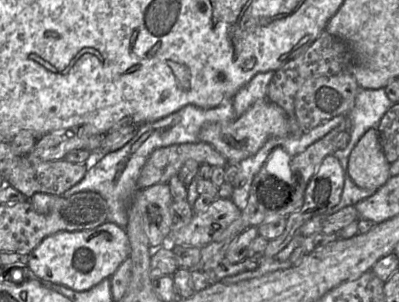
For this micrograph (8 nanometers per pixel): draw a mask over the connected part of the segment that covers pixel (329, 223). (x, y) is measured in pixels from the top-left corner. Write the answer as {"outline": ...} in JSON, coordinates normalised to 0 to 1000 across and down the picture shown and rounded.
{"outline":[[[870,682],[830,712],[799,709],[782,719],[749,755],[749,772],[762,785],[779,781],[789,772],[847,772],[882,735],[900,728],[902,715],[892,685]]]}

